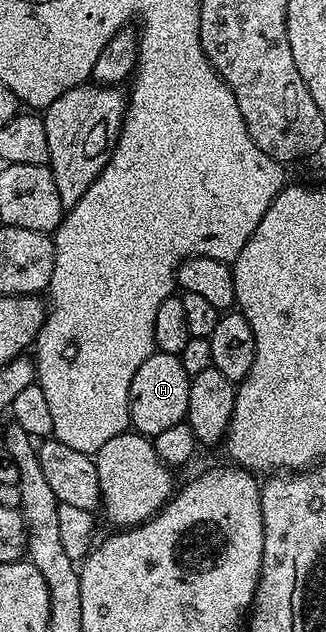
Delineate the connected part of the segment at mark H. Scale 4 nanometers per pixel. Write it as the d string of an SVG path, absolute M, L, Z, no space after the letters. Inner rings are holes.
M153 352L142 364L142 368L134 372L134 380L130 380L128 416L131 429L145 436L166 432L166 428L174 428L174 424L187 419L189 400L190 375L186 368L182 368L179 357L175 354Z

